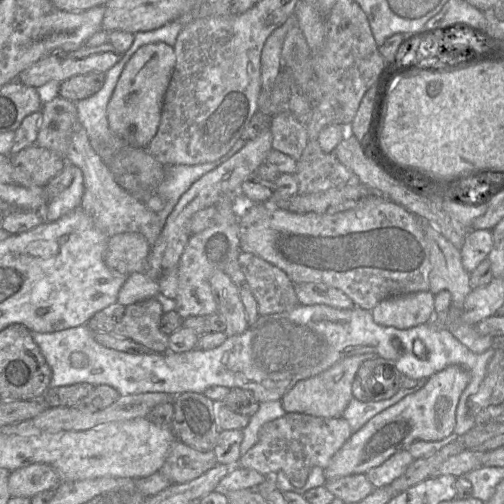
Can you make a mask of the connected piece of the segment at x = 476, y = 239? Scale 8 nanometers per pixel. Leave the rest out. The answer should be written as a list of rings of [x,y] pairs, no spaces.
[[[470,229],[460,250],[464,268],[471,273],[488,257],[492,247],[492,230]]]

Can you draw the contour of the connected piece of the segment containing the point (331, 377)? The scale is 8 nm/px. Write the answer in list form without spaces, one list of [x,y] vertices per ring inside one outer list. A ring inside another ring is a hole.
[[[360,354],[346,357],[324,372],[297,382],[281,398],[286,413],[304,413],[322,418],[333,418],[342,415],[349,401],[353,398],[352,383],[358,368],[365,361],[376,358],[374,354]]]

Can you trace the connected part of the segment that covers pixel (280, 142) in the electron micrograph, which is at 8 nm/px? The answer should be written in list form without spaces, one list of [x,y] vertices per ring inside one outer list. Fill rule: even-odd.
[[[283,112],[270,117],[272,148],[298,160],[306,147],[306,126],[290,113]]]

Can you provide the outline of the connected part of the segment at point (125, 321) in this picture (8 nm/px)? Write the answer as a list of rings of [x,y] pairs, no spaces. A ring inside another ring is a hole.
[[[155,298],[130,304],[125,306],[124,315],[112,333],[142,344],[150,352],[164,353],[168,351],[169,335],[159,328],[163,313],[161,304]]]

